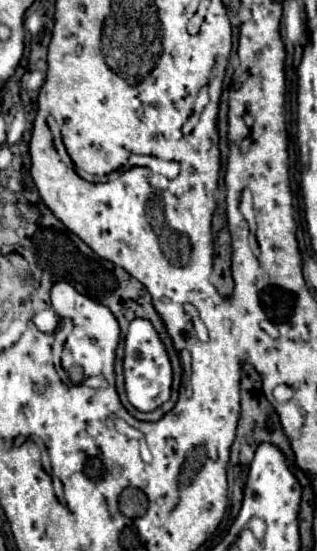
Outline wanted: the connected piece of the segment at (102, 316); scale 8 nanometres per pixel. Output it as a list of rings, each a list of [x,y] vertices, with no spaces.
[[[55,283],[53,285],[51,305],[53,305],[57,317],[71,317],[71,321],[73,321],[73,331],[63,345],[61,358],[63,369],[68,371],[71,365],[79,365],[83,369],[85,377],[109,371],[107,361],[115,359],[115,349],[119,343],[119,325],[117,325],[117,319],[113,317],[113,313],[107,307],[93,303],[91,299],[79,295],[67,283]]]

